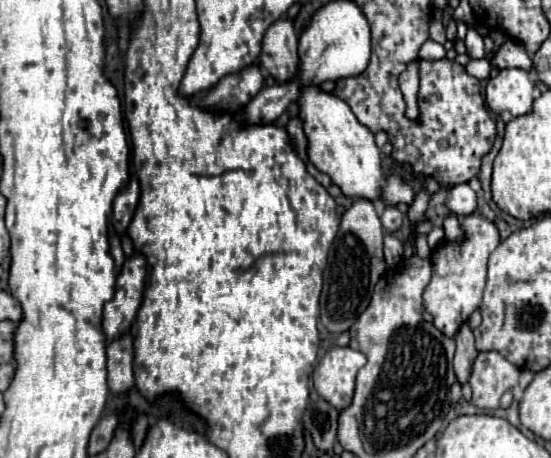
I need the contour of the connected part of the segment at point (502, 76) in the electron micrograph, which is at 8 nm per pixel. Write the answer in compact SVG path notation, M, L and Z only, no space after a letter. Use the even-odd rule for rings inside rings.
M501 70L487 82L485 102L489 110L501 114L509 110L513 116L523 116L531 110L535 84L525 70Z

